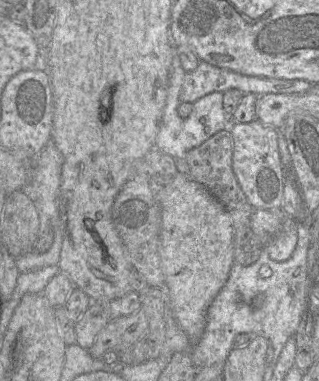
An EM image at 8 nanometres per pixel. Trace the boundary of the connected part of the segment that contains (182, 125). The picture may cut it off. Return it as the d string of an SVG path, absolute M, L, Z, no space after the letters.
M175 49L171 60L167 98L162 112L156 138L156 146L175 159L184 156L189 150L200 146L215 133L230 128L230 118L223 108L223 92L212 92L192 103L192 111L187 118L178 115L179 94L186 72L182 68L178 51Z

